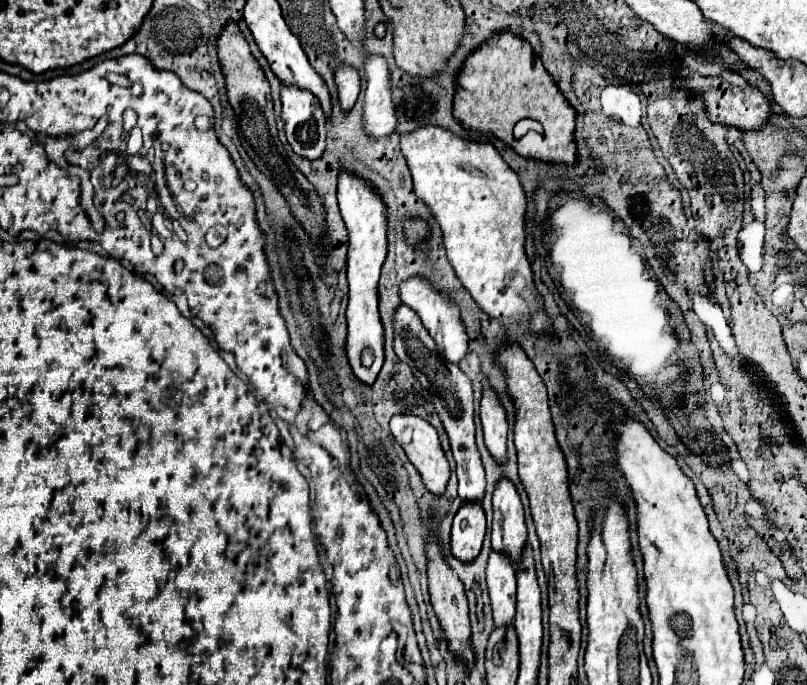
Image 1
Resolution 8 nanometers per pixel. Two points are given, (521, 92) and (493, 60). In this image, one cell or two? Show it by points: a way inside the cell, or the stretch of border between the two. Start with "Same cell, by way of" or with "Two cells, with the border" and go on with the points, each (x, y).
Same cell, by way of (507, 78)

